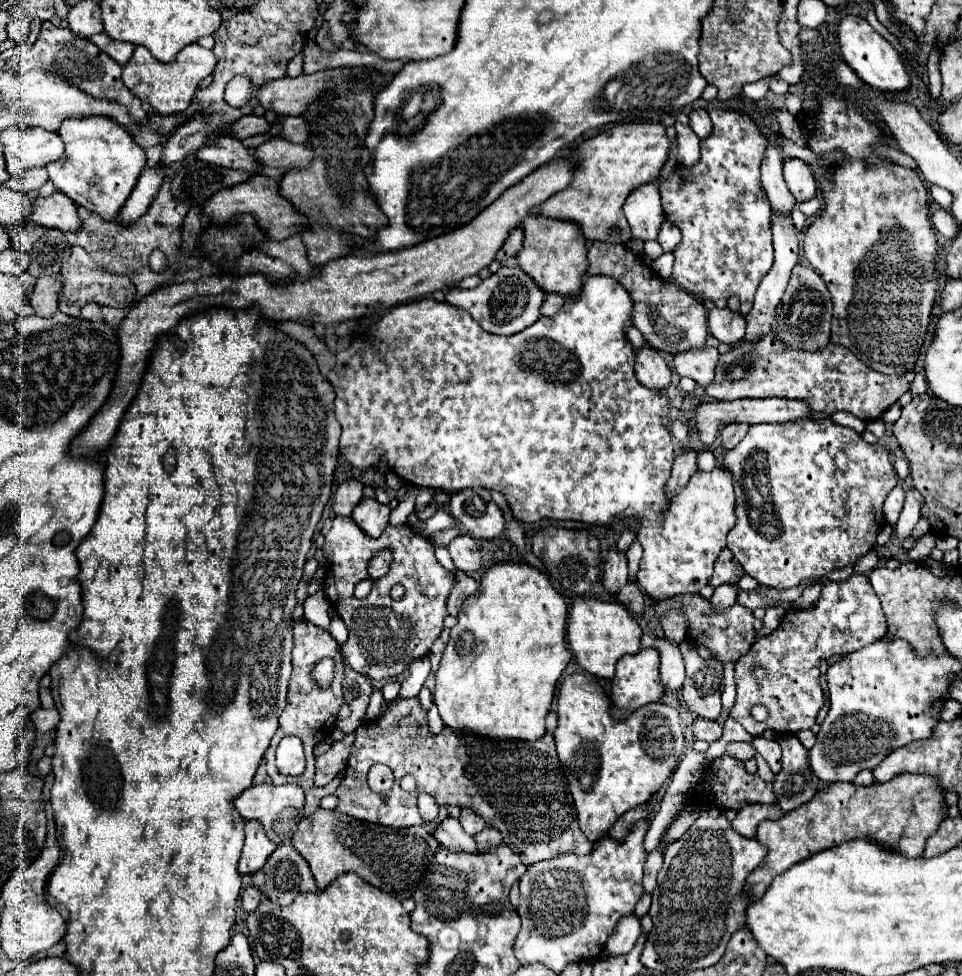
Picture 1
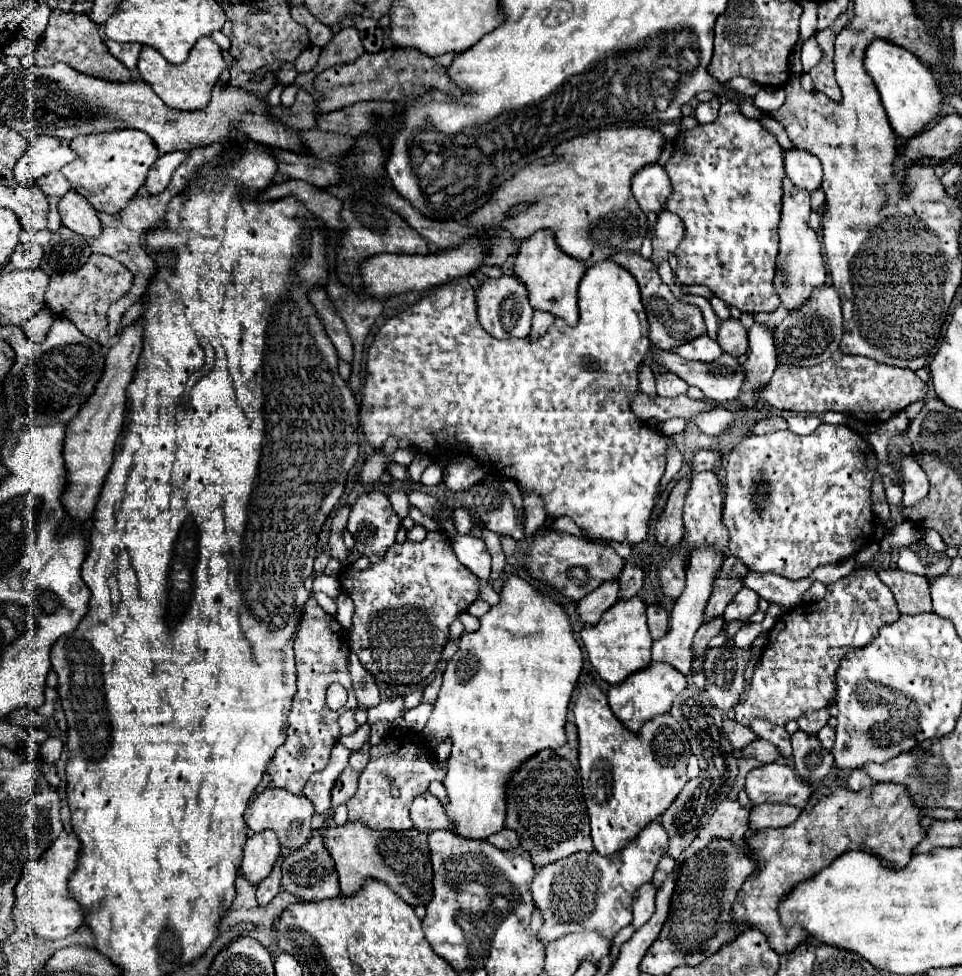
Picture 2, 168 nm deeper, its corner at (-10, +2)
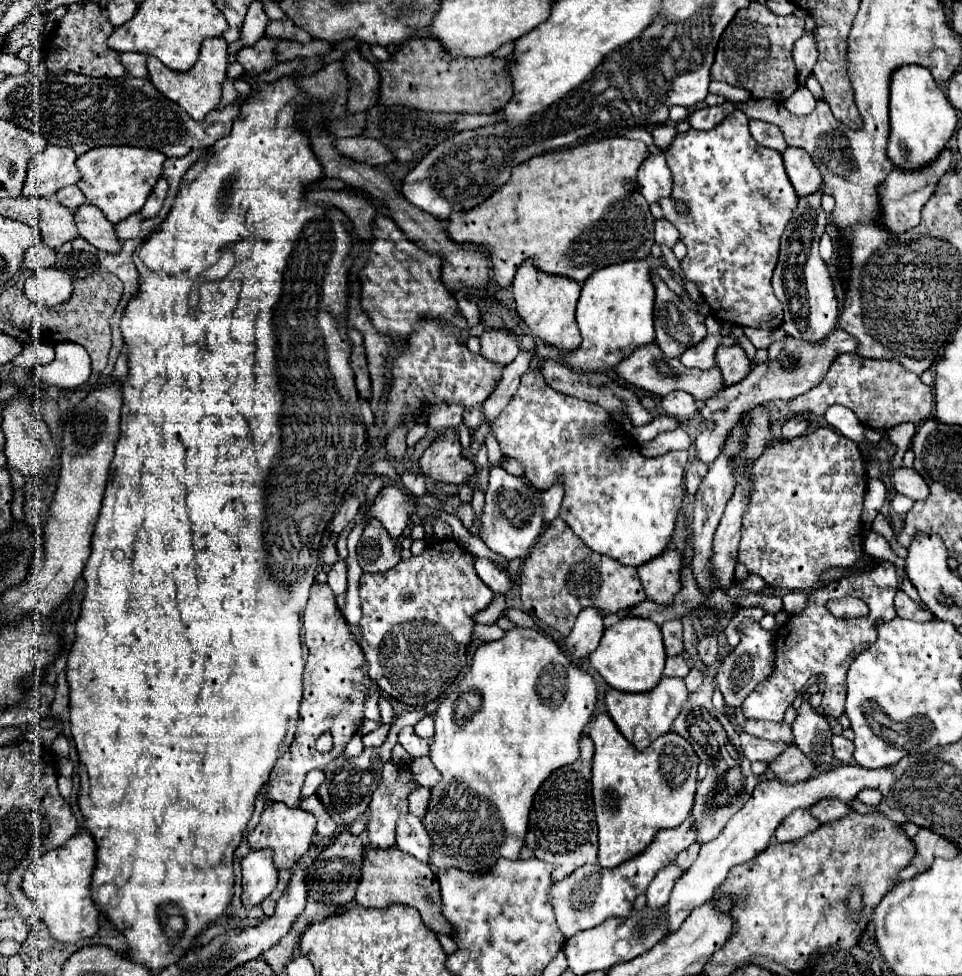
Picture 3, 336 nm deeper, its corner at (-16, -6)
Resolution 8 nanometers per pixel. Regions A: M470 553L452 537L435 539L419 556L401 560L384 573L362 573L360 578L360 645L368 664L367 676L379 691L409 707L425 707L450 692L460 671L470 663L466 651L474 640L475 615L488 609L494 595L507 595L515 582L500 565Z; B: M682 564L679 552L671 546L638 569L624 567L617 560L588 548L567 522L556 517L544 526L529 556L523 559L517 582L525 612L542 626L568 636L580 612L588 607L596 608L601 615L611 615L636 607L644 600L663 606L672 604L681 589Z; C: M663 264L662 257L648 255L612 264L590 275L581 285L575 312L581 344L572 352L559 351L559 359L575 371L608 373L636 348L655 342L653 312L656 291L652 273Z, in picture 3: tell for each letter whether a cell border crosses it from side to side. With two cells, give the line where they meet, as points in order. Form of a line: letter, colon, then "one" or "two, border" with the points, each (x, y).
A: two, border (475, 557), (473, 567), (476, 574), (494, 594)
B: two, border (637, 569), (641, 584), (647, 599)
C: one

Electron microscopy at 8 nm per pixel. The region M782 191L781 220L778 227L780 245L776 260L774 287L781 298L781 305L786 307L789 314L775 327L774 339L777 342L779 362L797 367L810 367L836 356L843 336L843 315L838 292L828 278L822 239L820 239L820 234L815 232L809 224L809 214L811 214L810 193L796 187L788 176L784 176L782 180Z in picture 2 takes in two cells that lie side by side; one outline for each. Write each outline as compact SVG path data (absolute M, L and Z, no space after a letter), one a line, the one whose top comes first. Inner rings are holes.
M788 176L782 180L781 220L778 227L780 239L779 254L776 260L776 276L774 287L781 298L781 305L787 311L801 308L813 288L829 281L825 255L823 255L822 239L809 224L811 214L811 196L806 190L796 187Z
M828 281L813 288L801 308L789 314L775 327L774 339L777 342L779 362L797 367L810 367L836 356L843 336L843 315L838 292Z

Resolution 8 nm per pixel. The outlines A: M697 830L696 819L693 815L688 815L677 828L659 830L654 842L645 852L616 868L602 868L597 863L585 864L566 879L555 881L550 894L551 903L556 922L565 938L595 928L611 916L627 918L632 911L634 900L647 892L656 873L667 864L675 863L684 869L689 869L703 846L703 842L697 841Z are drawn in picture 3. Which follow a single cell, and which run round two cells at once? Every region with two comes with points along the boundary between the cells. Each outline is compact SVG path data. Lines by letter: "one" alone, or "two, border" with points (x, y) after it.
A: two, border (696, 841), (680, 851), (673, 859), (673, 862)

